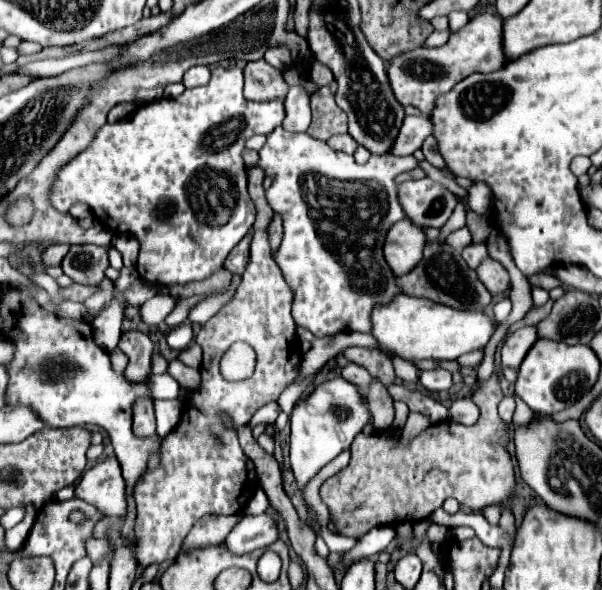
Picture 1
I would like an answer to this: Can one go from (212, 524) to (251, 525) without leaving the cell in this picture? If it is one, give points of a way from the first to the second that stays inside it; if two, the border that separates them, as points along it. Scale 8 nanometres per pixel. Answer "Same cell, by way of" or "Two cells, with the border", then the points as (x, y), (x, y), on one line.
Two cells, with the border (224, 543), (224, 540), (226, 540), (228, 534), (236, 527), (236, 524), (242, 519), (243, 515)

